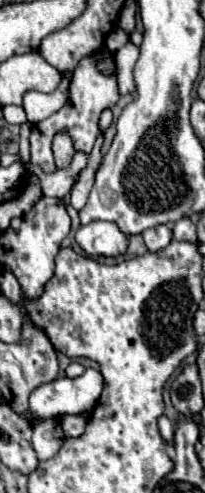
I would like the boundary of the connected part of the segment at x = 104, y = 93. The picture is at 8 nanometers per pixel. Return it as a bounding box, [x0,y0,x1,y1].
[30,46,118,172]

